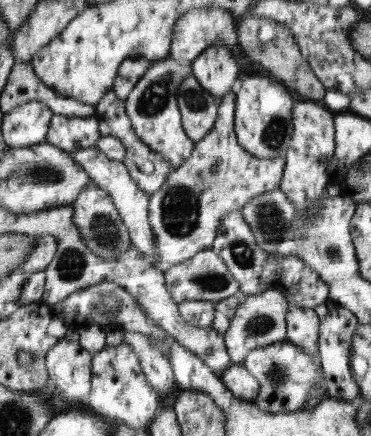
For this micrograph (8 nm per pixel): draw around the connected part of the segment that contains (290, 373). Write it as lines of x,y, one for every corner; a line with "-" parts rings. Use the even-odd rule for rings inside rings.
289,341
275,342
270,346
259,347
250,352
249,357
242,364
254,374
255,379
261,385
261,393
253,402
265,412
293,413
307,407
307,399
311,399
313,387
323,387
321,401
328,395
325,387
325,371
322,370
321,359
316,355
310,355
302,347

